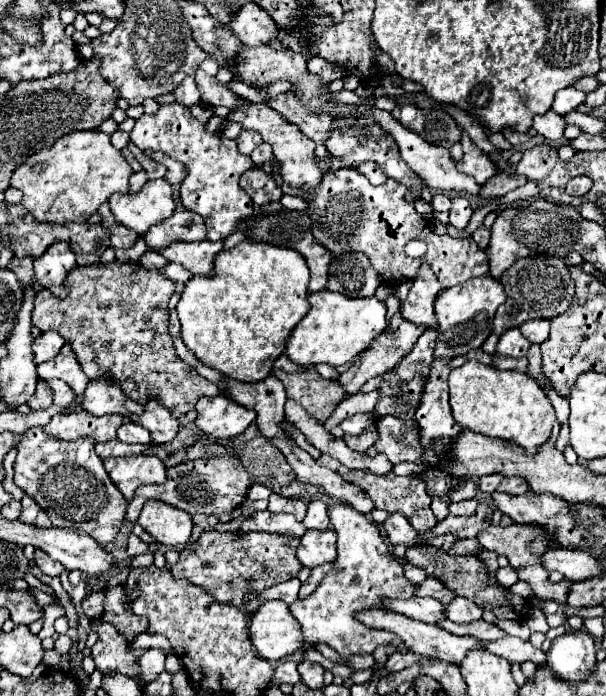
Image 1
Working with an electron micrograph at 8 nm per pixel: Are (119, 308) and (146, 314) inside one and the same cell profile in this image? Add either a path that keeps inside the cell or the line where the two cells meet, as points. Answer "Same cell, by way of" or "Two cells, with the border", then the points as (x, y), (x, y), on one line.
Same cell, by way of (135, 307)

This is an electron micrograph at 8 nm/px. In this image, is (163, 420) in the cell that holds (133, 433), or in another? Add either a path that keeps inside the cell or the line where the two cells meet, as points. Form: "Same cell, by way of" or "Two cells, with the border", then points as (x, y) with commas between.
Two cells, with the border (134, 419), (135, 423), (140, 424), (140, 426), (143, 426), (144, 428), (146, 428), (146, 430), (148, 430), (148, 432), (150, 432), (151, 442)

